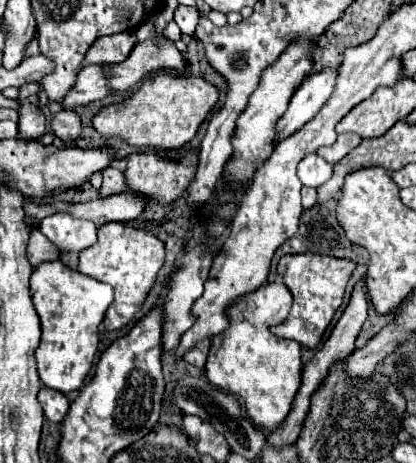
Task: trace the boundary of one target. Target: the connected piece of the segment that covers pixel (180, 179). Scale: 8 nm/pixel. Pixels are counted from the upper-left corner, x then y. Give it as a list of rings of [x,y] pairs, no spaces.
[[[141,151],[141,153],[133,153],[127,157],[127,169],[125,169],[125,177],[127,177],[127,187],[131,191],[143,193],[145,197],[159,201],[159,203],[171,203],[177,197],[181,197],[185,193],[185,189],[189,187],[191,179],[195,177],[197,171],[197,151],[187,151],[183,155],[183,163],[173,161],[173,159],[163,159],[157,155],[157,151]]]

